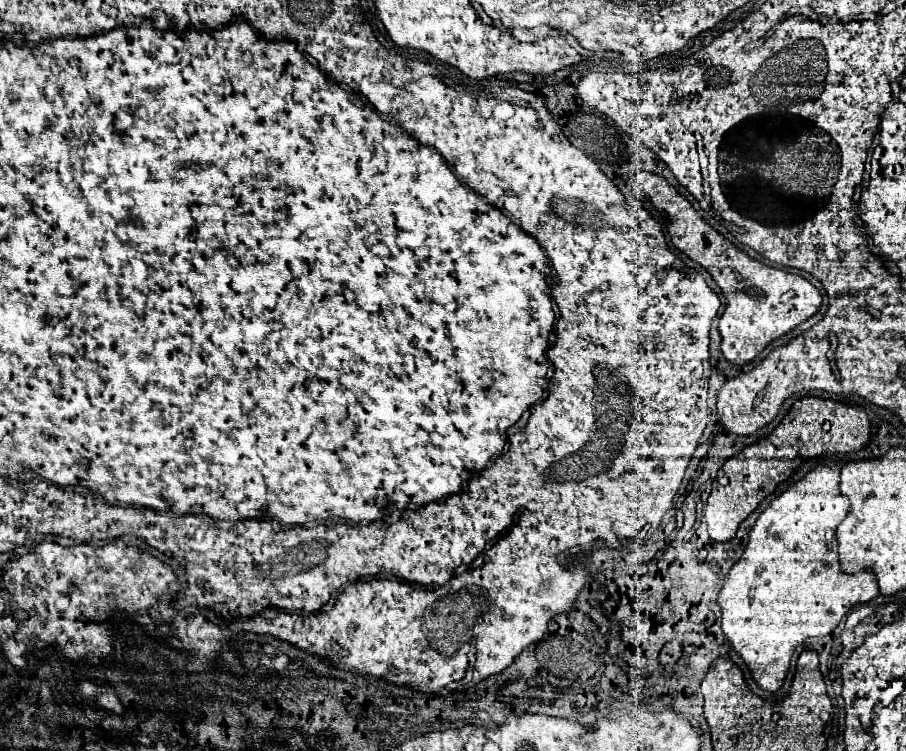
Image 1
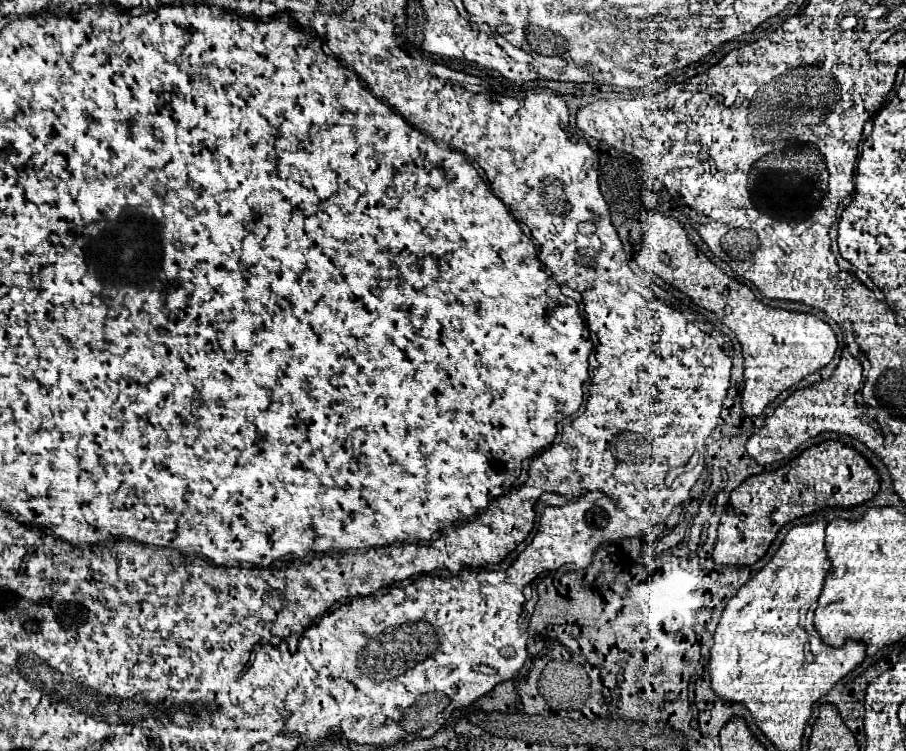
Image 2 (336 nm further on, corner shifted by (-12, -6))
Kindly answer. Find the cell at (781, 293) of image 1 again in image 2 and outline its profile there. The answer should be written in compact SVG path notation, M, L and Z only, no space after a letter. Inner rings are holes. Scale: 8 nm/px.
M650 212L646 224L648 230L642 240L642 250L636 256L638 266L650 278L662 278L666 284L684 292L696 306L714 312L718 322L726 324L742 344L742 408L750 418L762 416L764 408L772 404L778 394L830 364L838 344L834 332L824 320L814 314L778 310L758 300L746 284L730 278L716 264L712 264L688 240L678 220L658 212Z

